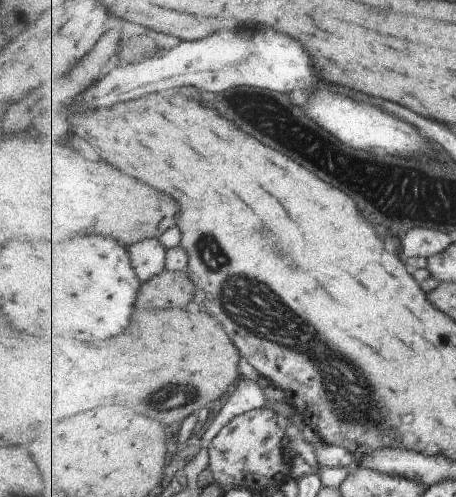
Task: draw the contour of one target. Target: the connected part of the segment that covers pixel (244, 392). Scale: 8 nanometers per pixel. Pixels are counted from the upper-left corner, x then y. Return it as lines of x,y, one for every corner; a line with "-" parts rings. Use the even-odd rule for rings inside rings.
241,378
223,401
223,405
210,423
210,426
198,437
198,446
207,447
209,443
229,424
233,418
257,408
265,408
263,400
270,398
259,388
255,380

